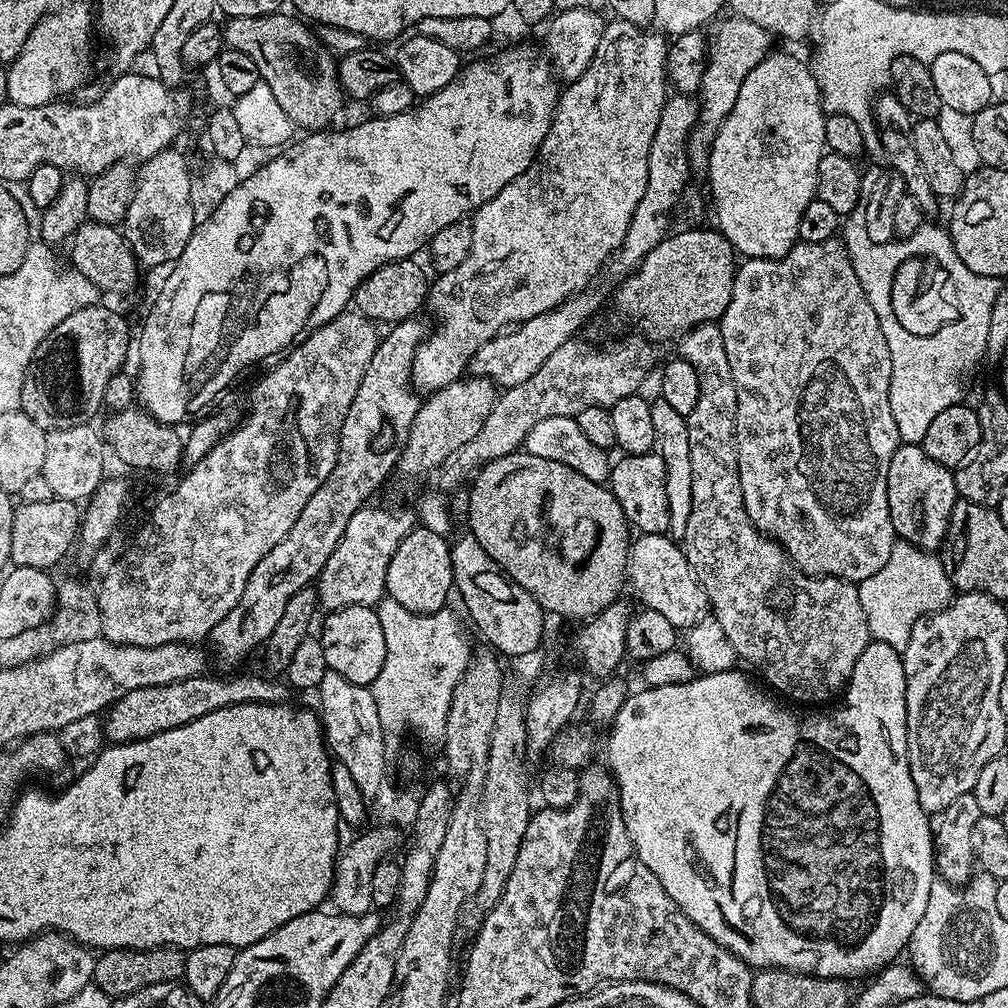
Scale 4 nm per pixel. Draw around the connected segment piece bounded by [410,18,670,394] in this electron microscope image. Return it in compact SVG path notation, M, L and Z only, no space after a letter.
M615 18L609 19L605 23L602 42L598 46L596 56L592 59L591 66L561 91L552 125L539 152L536 153L532 165L522 174L518 174L518 178L514 178L514 182L502 186L502 190L498 190L498 194L494 194L494 198L490 198L490 202L486 202L482 207L476 209L471 217L472 249L470 254L466 254L466 258L460 265L454 266L454 270L441 272L435 277L437 280L431 281L426 308L427 311L430 310L436 315L436 329L433 332L431 329L425 335L423 342L420 343L414 354L410 383L417 393L431 394L461 379L469 371L468 363L471 362L473 354L480 346L486 346L486 342L490 342L509 326L519 326L538 314L546 314L557 308L563 300L568 300L576 293L584 291L595 281L592 279L595 278L596 271L599 268L603 269L608 261L615 256L616 251L620 249L626 238L626 230L634 218L634 210L638 210L638 202L642 202L642 198L646 194L650 146L654 142L654 134L658 130L658 122L664 109L666 93L670 88L667 72L664 69L668 46L669 41L659 31L640 28L637 24Z

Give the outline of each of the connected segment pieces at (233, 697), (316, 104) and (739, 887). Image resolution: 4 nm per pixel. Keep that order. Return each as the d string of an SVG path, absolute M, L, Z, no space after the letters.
M243 672L220 674L224 676L201 674L166 686L142 686L141 689L130 690L130 694L126 694L121 700L115 700L103 717L102 727L105 741L112 744L129 744L132 740L145 740L148 736L162 734L166 730L174 730L178 726L186 726L190 722L194 722L206 714L214 714L214 710L222 710L226 706L282 704L289 699L290 688L287 683L279 684L276 681L279 679Z
M287 11L271 12L268 16L233 16L225 19L224 41L227 47L242 50L242 54L250 54L254 58L254 66L258 66L261 81L270 86L278 106L286 110L286 118L297 128L303 130L324 130L340 112L340 103L346 100L344 90L340 86L338 60L333 53L323 47L321 41L311 32L313 29L299 15L287 16Z
M873 639L862 650L862 658L854 662L852 677L848 680L848 686L843 693L841 708L829 707L827 710L808 710L805 716L799 716L796 712L791 712L788 708L783 708L780 704L775 704L767 691L759 692L739 670L729 672L718 672L697 675L691 680L681 684L667 684L657 688L648 686L645 692L636 692L627 697L623 706L618 710L618 714L612 719L608 732L608 764L610 775L616 782L616 790L620 798L620 809L624 825L628 831L628 837L632 843L632 849L638 854L638 858L644 865L652 871L654 878L662 882L662 890L670 894L670 898L680 907L682 914L694 922L694 926L701 928L714 942L718 942L726 950L730 950L742 962L746 962L753 970L763 970L765 968L785 968L791 972L801 972L807 976L817 976L818 978L834 978L835 980L846 980L855 982L859 976L871 977L882 968L887 968L889 964L897 959L899 952L903 953L908 944L912 941L912 935L918 922L922 922L922 914L926 914L926 902L930 902L930 886L932 881L937 879L936 861L934 859L934 828L928 820L929 813L922 810L918 802L918 790L914 790L914 778L910 778L910 762L908 761L908 739L906 738L906 674L904 673L904 657L892 646L885 642Z

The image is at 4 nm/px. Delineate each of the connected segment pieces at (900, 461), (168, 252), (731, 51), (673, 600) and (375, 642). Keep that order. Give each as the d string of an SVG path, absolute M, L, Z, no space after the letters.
M901 443L894 450L894 458L890 458L886 494L897 537L925 552L935 553L948 534L948 519L958 499L953 469L934 462L921 445Z
M165 150L154 154L150 159L139 165L136 177L136 189L130 198L130 206L124 215L122 225L128 243L136 254L136 263L141 269L156 268L159 264L171 265L186 250L186 242L190 242L190 234L196 229L194 209L191 206L191 186L194 179L193 173L188 173L188 160L177 150Z
M735 14L729 17L729 20L721 19L715 25L717 28L713 30L712 36L710 32L708 40L708 61L706 70L702 74L698 93L700 119L697 120L696 127L687 142L690 164L693 169L707 169L708 152L712 149L712 143L726 114L730 114L730 110L734 108L738 90L742 90L742 82L746 82L746 74L750 74L750 70L754 70L758 62L765 60L774 48L772 33L758 26L758 22L750 22Z
M639 533L629 545L625 572L629 591L642 602L644 608L665 615L678 630L687 630L710 610L704 587L698 583L681 545L665 533Z
M351 604L329 611L327 615L318 639L322 642L328 670L355 684L372 685L378 678L378 670L382 670L382 662L386 662L386 636L382 634L376 608L371 604Z

